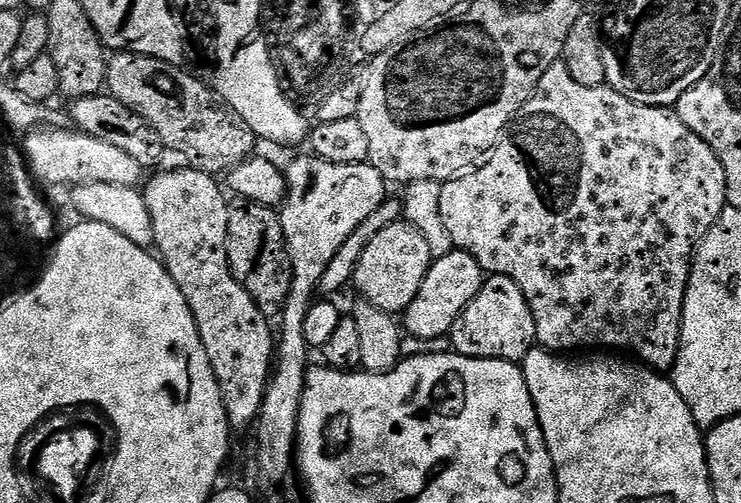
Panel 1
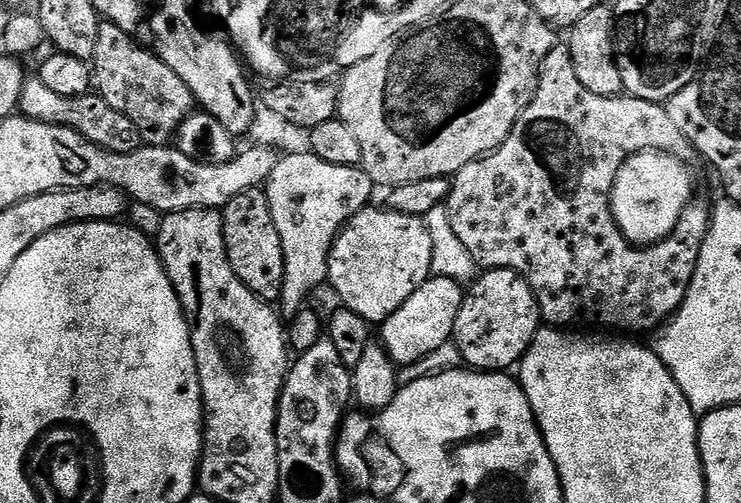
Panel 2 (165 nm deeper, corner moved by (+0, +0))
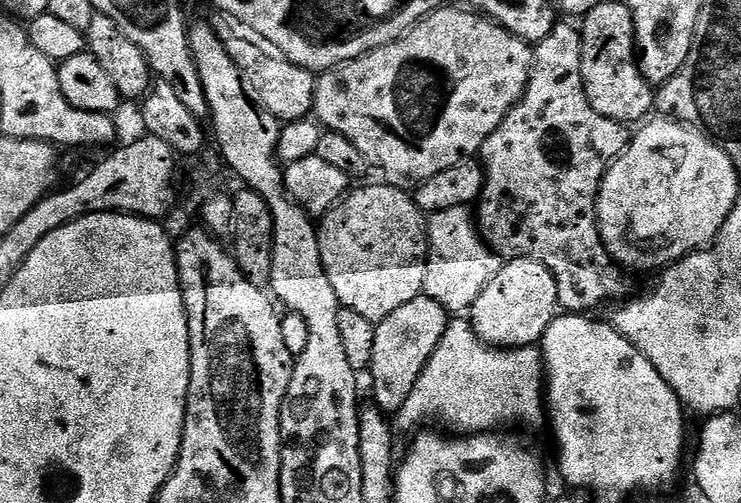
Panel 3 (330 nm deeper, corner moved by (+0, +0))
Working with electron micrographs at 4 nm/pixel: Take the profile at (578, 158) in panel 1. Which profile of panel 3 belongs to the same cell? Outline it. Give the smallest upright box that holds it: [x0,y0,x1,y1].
[474,23,630,314]

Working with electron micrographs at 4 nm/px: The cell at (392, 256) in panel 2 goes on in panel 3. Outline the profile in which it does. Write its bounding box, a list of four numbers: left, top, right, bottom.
[318,182,428,325]

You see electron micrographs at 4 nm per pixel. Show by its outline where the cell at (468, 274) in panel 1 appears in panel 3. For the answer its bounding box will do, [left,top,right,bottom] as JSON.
[370,294,450,414]

